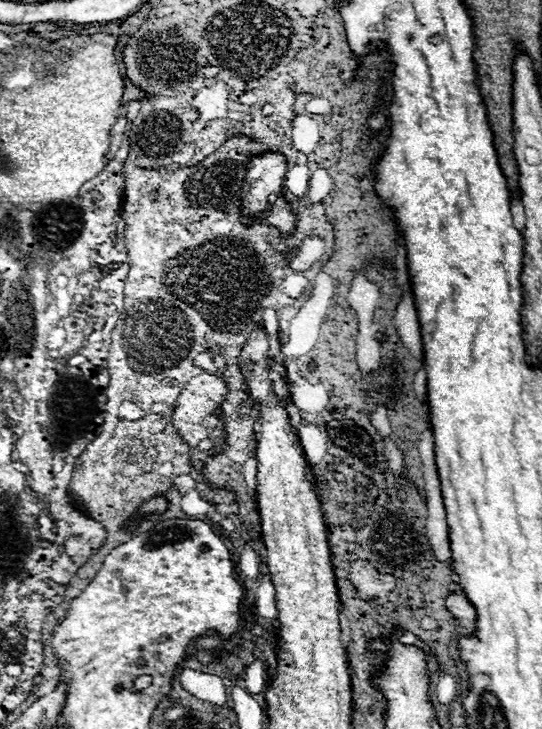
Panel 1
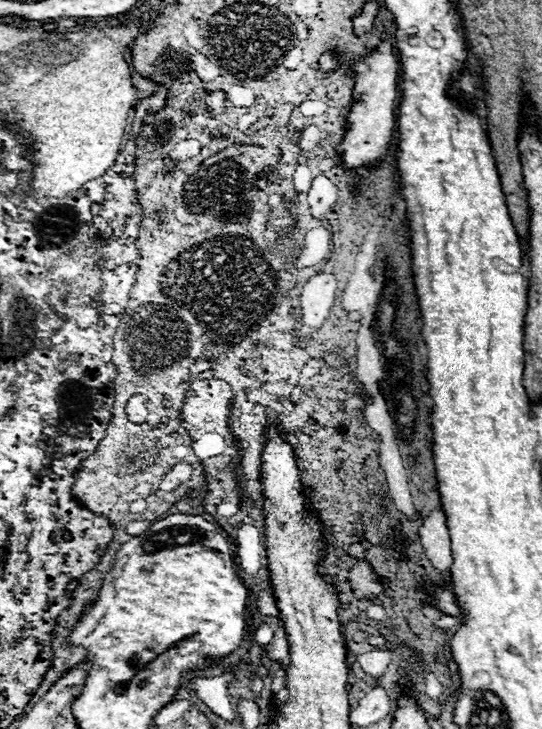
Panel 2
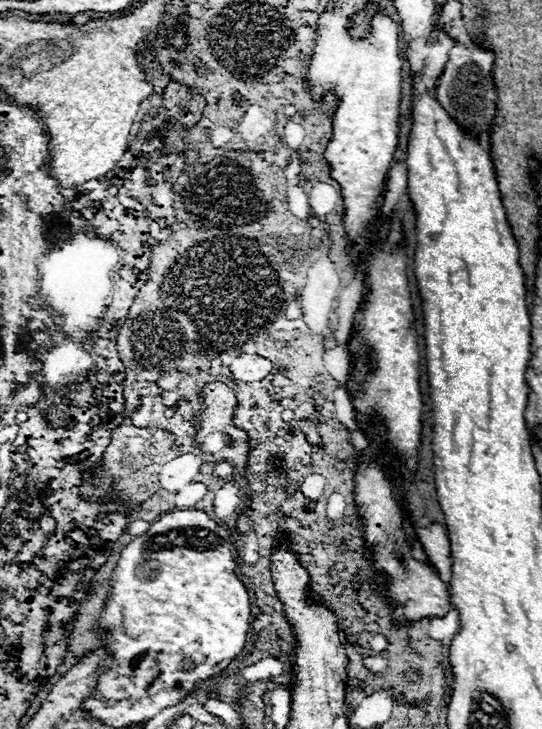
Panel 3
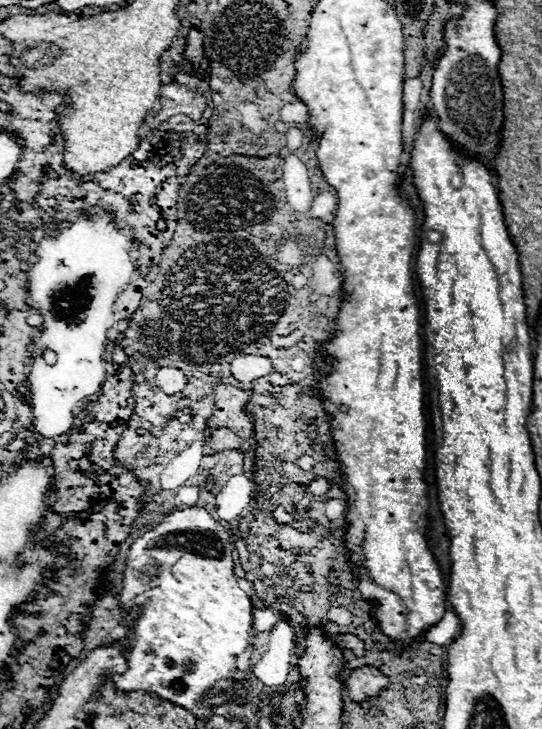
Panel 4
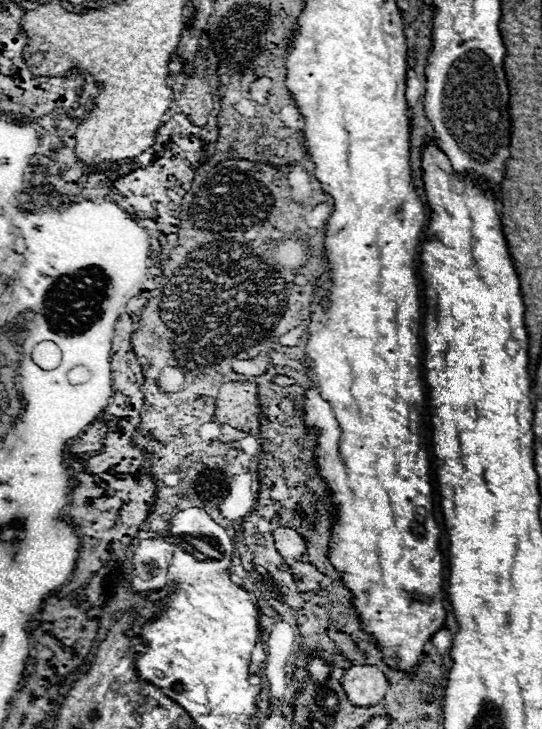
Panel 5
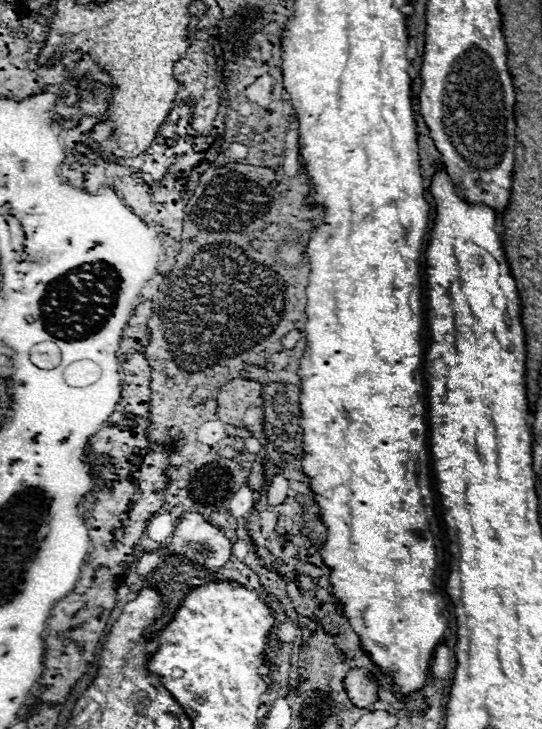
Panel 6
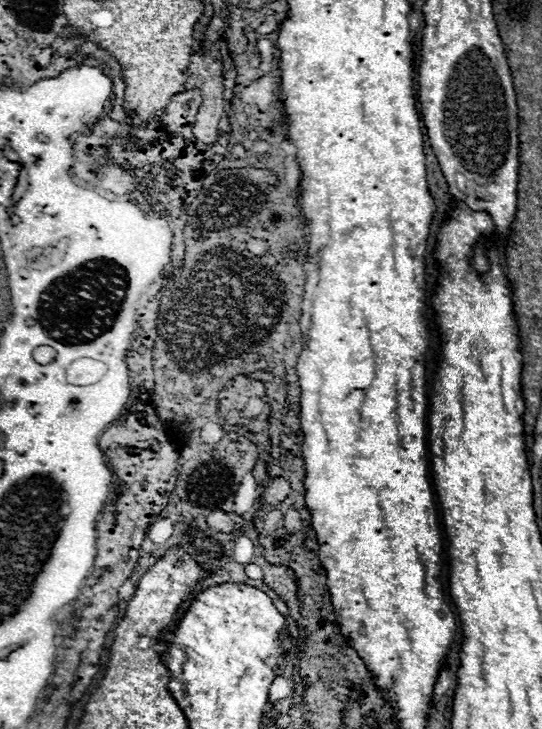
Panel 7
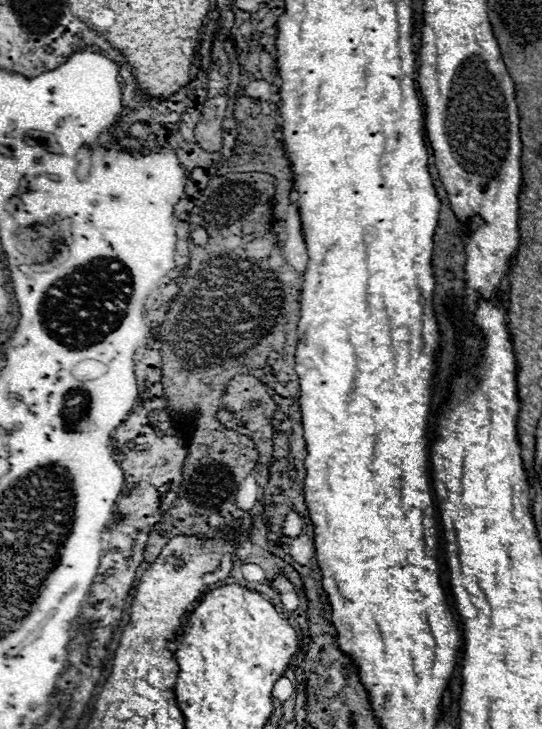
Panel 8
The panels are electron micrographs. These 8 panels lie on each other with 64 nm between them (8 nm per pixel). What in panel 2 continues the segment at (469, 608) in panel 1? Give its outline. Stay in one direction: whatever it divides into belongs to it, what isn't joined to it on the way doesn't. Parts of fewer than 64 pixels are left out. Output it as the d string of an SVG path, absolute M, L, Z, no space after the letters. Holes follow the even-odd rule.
M438 588L436 594L434 594L434 600L436 600L436 608L442 612L442 614L450 614L450 616L462 616L456 600L454 600L454 594L446 588Z

